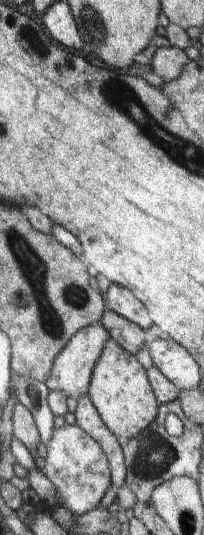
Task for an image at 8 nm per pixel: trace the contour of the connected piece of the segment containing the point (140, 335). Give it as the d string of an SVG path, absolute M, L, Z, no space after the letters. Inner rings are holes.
M111 309L103 311L100 322L107 329L109 337L131 355L137 355L150 340L148 332Z

